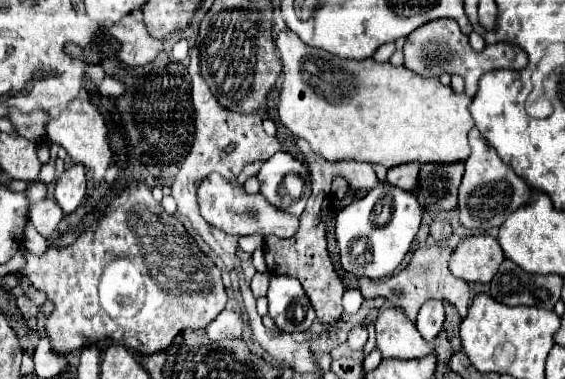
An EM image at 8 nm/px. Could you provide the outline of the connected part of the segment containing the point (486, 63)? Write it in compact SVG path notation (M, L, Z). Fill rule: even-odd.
M439 18L435 22L427 22L421 28L417 28L415 32L411 32L405 40L403 52L405 52L405 66L419 76L431 78L431 76L441 76L443 72L463 76L467 96L475 96L479 78L485 72L495 70L495 68L521 70L527 66L527 54L517 46L493 44L493 46L485 46L485 50L481 50L481 52L475 52L469 44L469 38L459 30L459 24L451 18Z

